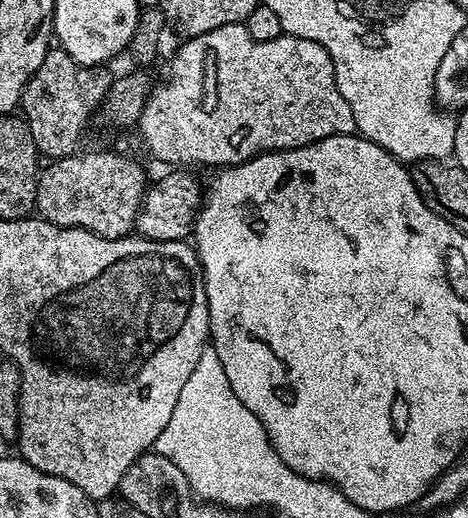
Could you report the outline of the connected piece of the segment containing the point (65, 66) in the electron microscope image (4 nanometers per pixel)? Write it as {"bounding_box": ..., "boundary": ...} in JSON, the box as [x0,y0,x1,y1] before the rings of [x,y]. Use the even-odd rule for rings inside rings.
{"bounding_box":[19,49,114,161],"boundary":[[[49,49],[42,65],[38,65],[21,91],[19,106],[41,156],[49,155],[49,160],[55,161],[81,150],[80,138],[112,87],[114,75],[108,69],[104,65],[82,65],[65,51]]]}

